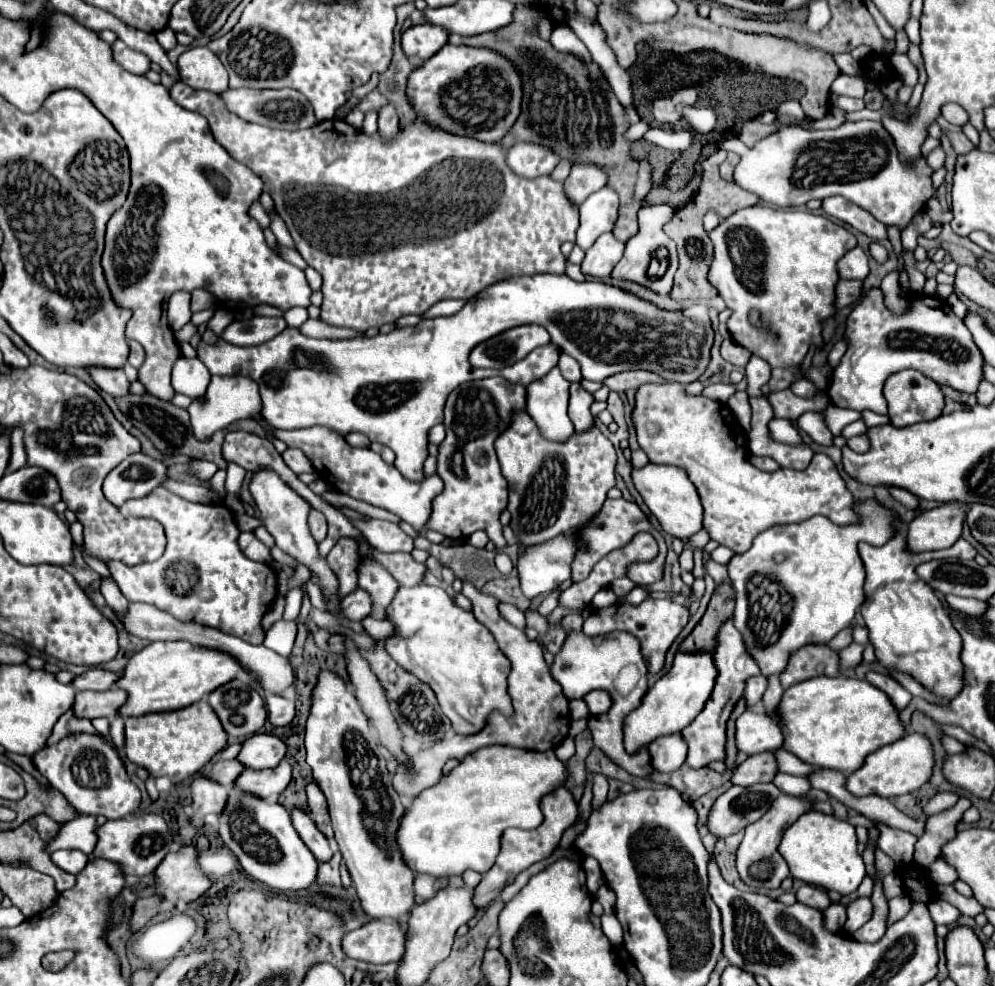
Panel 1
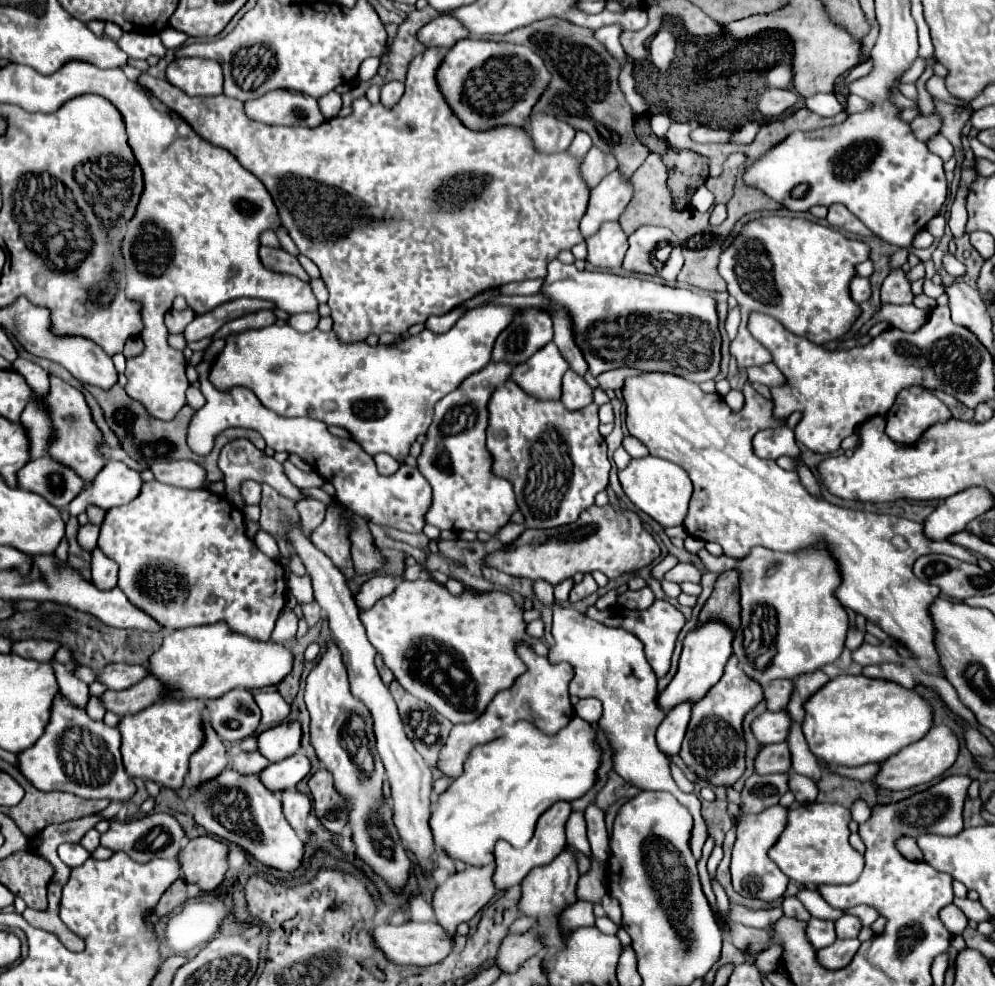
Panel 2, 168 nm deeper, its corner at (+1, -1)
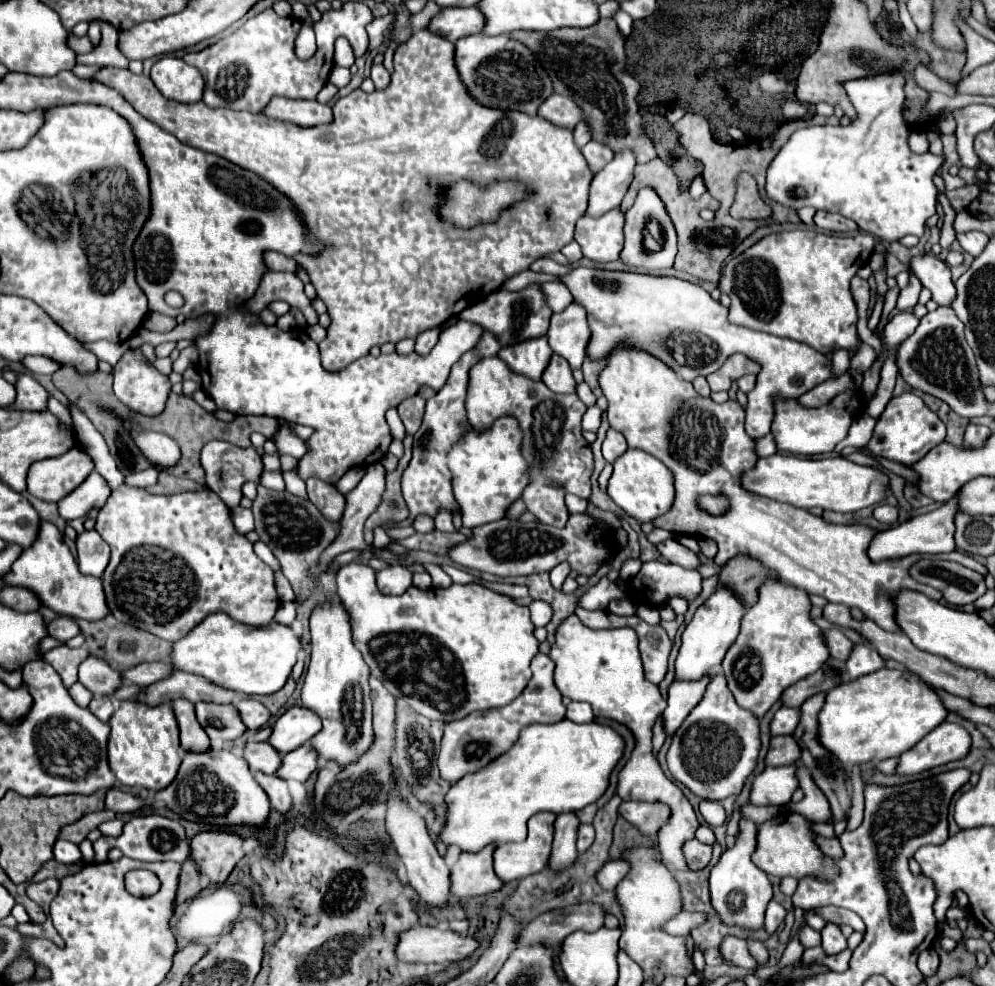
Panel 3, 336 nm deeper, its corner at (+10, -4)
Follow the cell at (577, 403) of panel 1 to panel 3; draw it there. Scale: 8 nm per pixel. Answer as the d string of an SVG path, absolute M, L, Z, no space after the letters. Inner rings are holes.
M552 354L548 366L542 374L542 382L556 394L570 394L570 392L574 392L574 386L576 386L574 378L572 378L572 368L558 354Z

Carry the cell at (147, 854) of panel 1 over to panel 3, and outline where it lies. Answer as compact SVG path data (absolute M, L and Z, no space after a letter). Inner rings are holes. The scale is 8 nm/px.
M158 814L152 816L134 816L124 824L124 832L118 838L98 838L94 842L94 862L104 862L108 856L110 848L120 848L124 856L142 860L142 862L158 862L158 860L174 860L174 862L184 862L190 856L190 842L186 836L184 826L178 820L170 820Z

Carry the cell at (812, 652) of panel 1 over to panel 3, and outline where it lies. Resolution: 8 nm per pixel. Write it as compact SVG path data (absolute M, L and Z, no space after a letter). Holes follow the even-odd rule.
M816 694L812 698L808 698L808 702L804 702L804 706L800 706L802 710L802 718L800 718L800 726L796 728L796 740L800 742L800 748L802 748L802 764L806 766L806 770L810 772L812 780L816 782L816 786L824 792L824 796L828 798L830 802L830 808L832 808L832 816L834 816L834 822L840 822L840 820L846 820L848 818L848 810L852 808L852 794L848 790L848 776L844 774L844 768L840 764L840 760L828 752L820 740L818 740L818 712L822 710L824 706L824 696L826 694Z

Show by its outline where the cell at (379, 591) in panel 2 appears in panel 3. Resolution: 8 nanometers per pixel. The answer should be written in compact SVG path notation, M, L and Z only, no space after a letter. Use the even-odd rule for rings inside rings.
M388 566L376 572L378 586L384 594L404 594L412 586L412 574L406 566Z

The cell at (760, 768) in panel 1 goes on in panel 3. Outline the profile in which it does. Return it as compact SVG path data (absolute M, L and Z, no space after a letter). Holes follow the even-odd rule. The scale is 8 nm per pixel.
M792 734L774 736L770 740L770 750L766 756L766 766L784 766L794 764L800 758L800 746Z

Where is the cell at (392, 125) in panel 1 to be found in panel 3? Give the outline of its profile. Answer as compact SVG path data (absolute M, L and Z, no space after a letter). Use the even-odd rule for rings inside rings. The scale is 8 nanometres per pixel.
M372 64L370 78L374 80L376 88L384 88L384 86L388 86L388 82L390 82L390 74L388 74L388 70L386 70L382 64Z

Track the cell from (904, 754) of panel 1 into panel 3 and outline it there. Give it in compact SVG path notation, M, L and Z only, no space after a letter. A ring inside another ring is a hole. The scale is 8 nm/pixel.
M944 722L900 756L898 774L918 774L934 766L960 760L970 752L970 734L964 726Z

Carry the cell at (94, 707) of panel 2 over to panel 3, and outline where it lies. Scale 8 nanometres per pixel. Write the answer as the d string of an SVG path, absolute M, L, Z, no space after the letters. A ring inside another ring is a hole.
M80 682L72 684L72 686L68 688L68 692L70 692L70 696L74 698L74 702L76 702L78 706L82 706L82 708L86 708L88 702L92 700L92 694L90 694L90 692L80 684Z

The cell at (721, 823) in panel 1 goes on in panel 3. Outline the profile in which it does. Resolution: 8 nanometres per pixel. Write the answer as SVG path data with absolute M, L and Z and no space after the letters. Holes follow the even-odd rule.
M768 766L760 776L756 776L750 792L754 806L784 806L790 802L794 790L798 788L796 766Z

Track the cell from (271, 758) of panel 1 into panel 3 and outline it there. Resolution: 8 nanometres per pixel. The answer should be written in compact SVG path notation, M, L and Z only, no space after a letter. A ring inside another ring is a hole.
M304 706L288 708L276 722L274 732L268 742L280 750L280 754L292 752L304 742L308 742L316 732L320 732L322 722L314 710Z

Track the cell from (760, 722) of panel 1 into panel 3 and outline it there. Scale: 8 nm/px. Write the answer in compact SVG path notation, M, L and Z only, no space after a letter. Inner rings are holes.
M782 706L772 724L770 724L770 730L772 730L772 736L776 734L792 734L796 730L800 722L800 708L788 708L788 706Z

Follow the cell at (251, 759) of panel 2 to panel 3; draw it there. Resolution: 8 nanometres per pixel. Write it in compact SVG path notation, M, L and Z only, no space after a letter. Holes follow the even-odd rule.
M248 740L244 748L244 760L248 762L252 772L264 774L276 774L276 770L282 764L280 752L270 742L254 742L254 740Z

